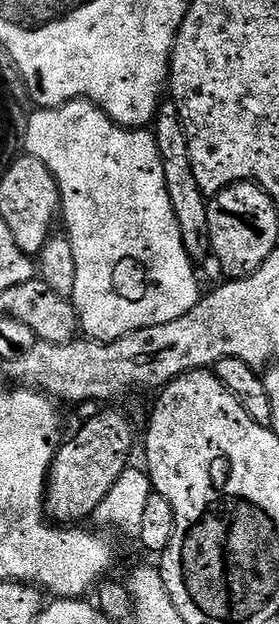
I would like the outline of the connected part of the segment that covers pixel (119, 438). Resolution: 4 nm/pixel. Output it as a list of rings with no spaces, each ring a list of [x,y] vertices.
[[[116,409],[94,414],[77,431],[76,437],[69,441],[67,438],[56,454],[46,486],[46,509],[51,520],[80,523],[83,517],[91,518],[124,470],[129,468],[131,461],[128,460],[135,445],[137,448],[138,437],[136,441],[136,429],[131,419]]]

